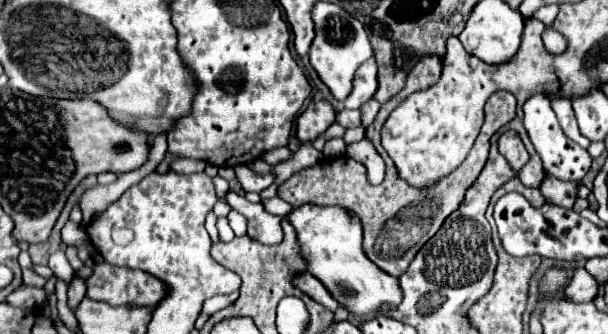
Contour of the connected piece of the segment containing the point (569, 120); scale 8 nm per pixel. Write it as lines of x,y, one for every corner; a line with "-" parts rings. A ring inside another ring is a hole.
550,96
550,102
552,102
552,108
558,116
558,122
562,126
562,130
566,132
566,136
570,140
574,140
576,144
580,144
582,148
588,148
590,146
590,140
584,138
578,130
578,124
576,124
576,116
574,116
574,110
572,110
572,104
568,98
558,98
558,96

